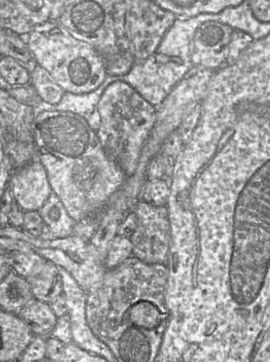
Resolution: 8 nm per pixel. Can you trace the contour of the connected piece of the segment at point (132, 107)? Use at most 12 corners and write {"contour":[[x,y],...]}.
{"contour":[[129,84],[103,92],[97,137],[127,176],[157,120]]}

